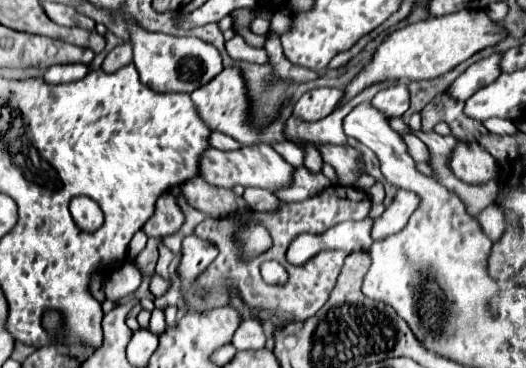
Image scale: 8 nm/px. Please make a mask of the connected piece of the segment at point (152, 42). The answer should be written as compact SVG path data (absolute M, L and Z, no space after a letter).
M131 22L131 42L133 42L133 62L139 70L141 82L155 92L187 92L191 94L203 82L213 80L221 70L221 54L219 50L203 42L195 36L169 36L169 34L153 34L139 28Z

